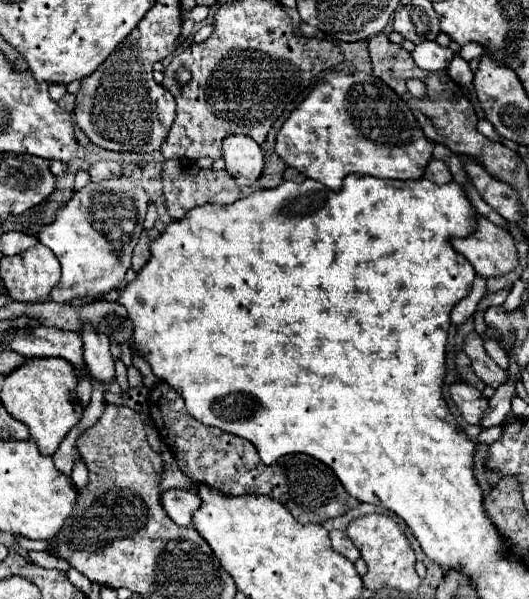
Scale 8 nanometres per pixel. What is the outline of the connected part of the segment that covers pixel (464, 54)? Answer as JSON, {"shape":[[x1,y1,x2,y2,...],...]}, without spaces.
{"shape":[[466,43,462,49,460,49,460,57,464,59,464,61,472,61,472,59,478,59,478,57,482,57,482,53,484,53,484,49,480,47,480,45,474,45,474,43]]}

